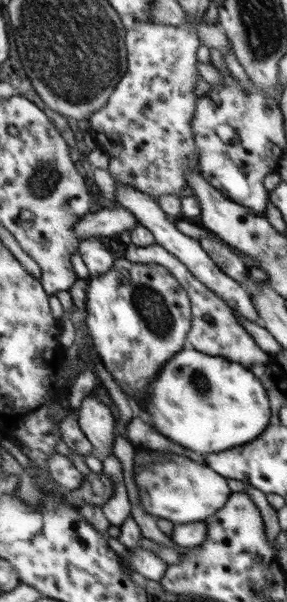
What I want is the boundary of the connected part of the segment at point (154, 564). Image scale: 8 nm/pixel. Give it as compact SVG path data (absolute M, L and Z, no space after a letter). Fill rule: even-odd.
M109 538L108 544L111 546L111 549L118 555L123 556L129 565L132 567L132 570L138 572L142 576L145 576L146 579L161 581L161 578L166 573L168 564L162 560L156 553L143 547L135 548L130 550L127 546L124 546L117 538Z

